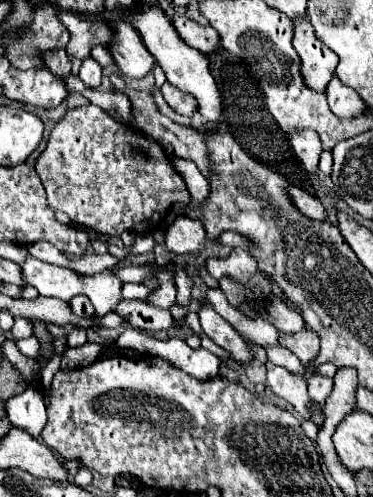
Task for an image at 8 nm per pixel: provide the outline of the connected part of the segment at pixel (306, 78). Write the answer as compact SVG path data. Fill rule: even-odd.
M309 19L295 21L293 47L301 59L301 77L309 89L325 91L335 75L337 57L321 41L317 41Z

